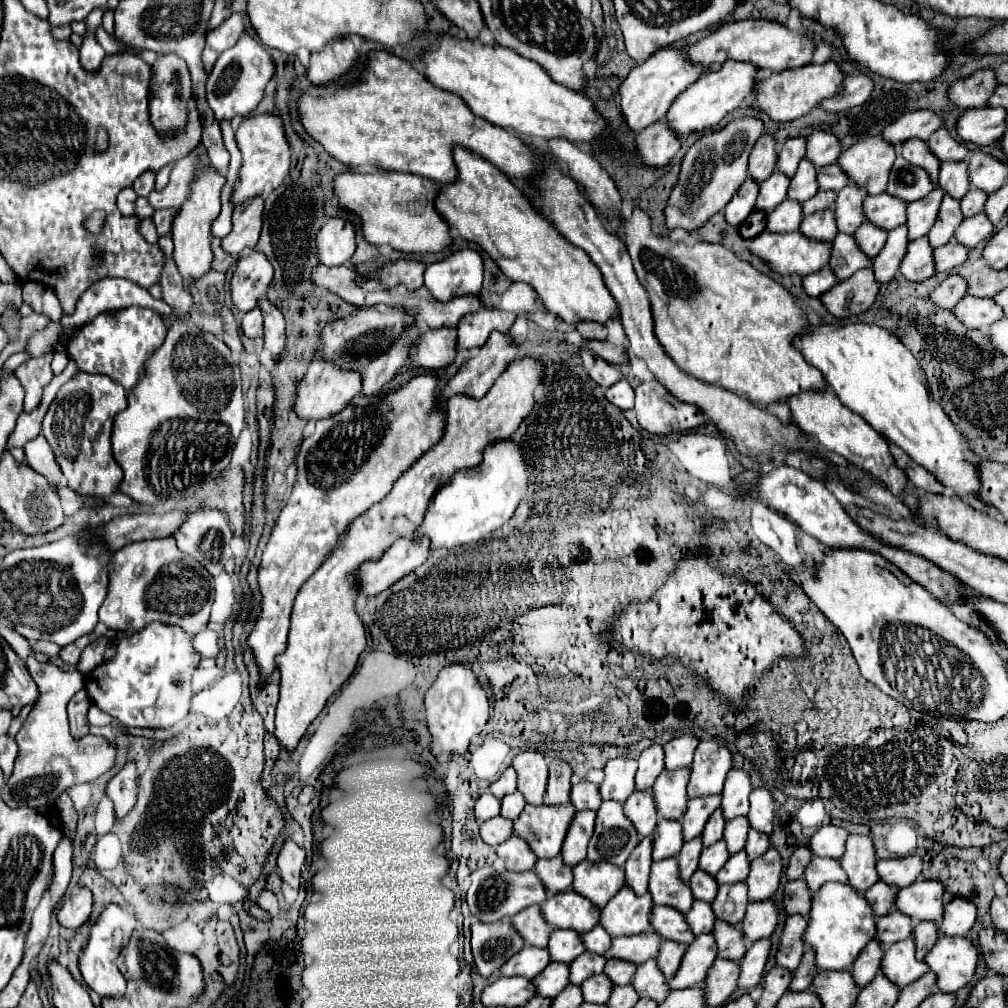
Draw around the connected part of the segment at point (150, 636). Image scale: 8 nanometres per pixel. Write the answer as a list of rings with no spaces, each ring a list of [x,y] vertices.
[[[150,623],[142,631],[116,645],[116,657],[104,661],[84,677],[90,701],[128,727],[170,729],[188,715],[192,687],[190,677],[202,657],[192,647],[192,635],[180,627]]]

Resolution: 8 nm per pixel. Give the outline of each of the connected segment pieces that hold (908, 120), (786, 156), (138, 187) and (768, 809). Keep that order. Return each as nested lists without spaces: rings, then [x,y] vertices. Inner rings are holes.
[[[910,111],[910,113],[902,115],[902,119],[896,119],[888,127],[884,127],[882,137],[890,145],[898,147],[908,139],[926,141],[936,129],[940,129],[938,119],[934,119],[934,115],[930,115],[930,111]]]
[[[804,137],[788,139],[782,149],[778,151],[778,171],[782,171],[786,177],[792,177],[800,159],[802,159],[802,141]]]
[[[140,175],[140,177],[134,181],[132,189],[134,189],[140,197],[148,197],[148,193],[154,189],[154,177],[156,177],[156,175]]]
[[[766,787],[754,789],[750,793],[750,811],[748,821],[750,827],[770,835],[772,833],[772,819],[774,819],[774,807],[772,807],[772,795]]]

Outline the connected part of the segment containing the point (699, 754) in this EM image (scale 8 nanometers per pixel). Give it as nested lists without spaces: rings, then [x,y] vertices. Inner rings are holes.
[[[702,741],[694,751],[694,761],[690,765],[688,797],[718,795],[726,773],[732,769],[732,755],[726,745],[718,741]]]

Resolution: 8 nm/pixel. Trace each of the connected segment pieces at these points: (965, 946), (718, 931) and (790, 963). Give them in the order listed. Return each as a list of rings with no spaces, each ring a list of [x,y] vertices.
[[[940,937],[934,949],[924,957],[924,963],[936,975],[936,987],[942,993],[956,993],[964,987],[978,963],[978,951],[968,939]]]
[[[718,919],[714,923],[712,935],[718,947],[718,957],[738,963],[746,953],[746,941],[742,939],[742,931],[738,931],[738,927],[728,927],[728,923],[722,923]]]
[[[792,915],[784,923],[784,931],[780,937],[780,947],[776,951],[776,965],[794,971],[798,967],[802,953],[804,953],[804,943],[802,943],[802,931],[806,929],[806,919],[802,915]]]

